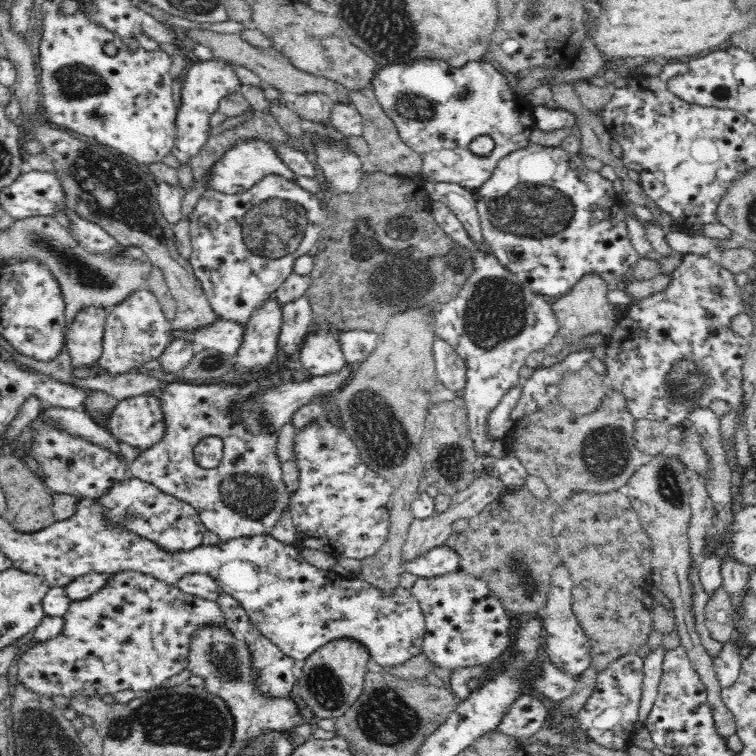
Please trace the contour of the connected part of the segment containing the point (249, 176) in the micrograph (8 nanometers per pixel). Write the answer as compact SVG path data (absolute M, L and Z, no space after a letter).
M244 140L244 142L238 142L236 146L226 150L220 160L216 160L210 166L206 175L206 179L208 179L207 188L218 190L224 194L238 194L252 188L254 184L269 174L278 174L296 181L298 175L293 170L290 170L282 162L282 159L277 156L273 149L275 144L276 142L266 142L265 140Z

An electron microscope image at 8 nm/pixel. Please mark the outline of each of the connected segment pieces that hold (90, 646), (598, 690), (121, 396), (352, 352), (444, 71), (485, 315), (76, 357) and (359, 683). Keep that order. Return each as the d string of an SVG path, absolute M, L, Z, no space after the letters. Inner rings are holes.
M136 570L114 573L111 579L88 598L72 601L63 616L64 628L54 638L39 642L18 660L17 680L26 688L52 696L104 696L122 690L140 694L160 687L168 678L187 668L189 646L195 632L204 625L226 627L224 613L217 601L186 594L177 585L170 585L150 574Z
M624 654L597 674L595 687L585 705L577 714L579 728L596 744L610 750L628 749L628 740L634 736L634 724L639 720L639 706L643 682L643 658Z
M128 372L83 379L72 378L72 386L83 387L92 391L104 391L120 401L158 390L163 386L163 383L155 377L143 373Z
M350 330L339 332L337 341L342 348L343 356L350 366L363 363L376 349L378 335L374 332Z
M412 60L408 64L379 66L374 72L371 87L384 112L394 121L402 141L416 151L423 160L420 174L430 181L456 182L463 187L478 189L490 176L496 165L506 154L526 148L530 132L537 126L533 109L526 97L513 93L513 79L502 75L494 65L483 60L468 62L462 68L454 68L443 60ZM478 136L490 136L495 147L490 155L477 156L470 151L470 142Z
M434 201L430 202L430 209L433 213L433 217L435 221L440 225L440 228L443 228L443 231L448 234L448 236L456 242L456 244L461 244L466 248L471 250L471 254L473 254L473 271L469 274L469 277L466 279L466 282L462 286L460 293L458 296L454 296L450 302L444 304L443 306L436 309L434 313L434 322L432 322L432 331L434 331L434 335L436 335L436 339L442 339L446 341L450 346L456 350L456 353L463 359L465 362L465 366L467 367L466 374L466 386L464 386L463 397L461 401L463 405L467 408L468 415L468 423L469 423L469 437L471 437L474 441L475 447L475 455L480 458L484 456L488 456L490 454L490 450L492 450L492 446L494 446L493 438L489 438L489 427L487 424L486 418L488 418L488 414L496 408L497 404L501 401L501 398L508 392L508 389L512 387L518 386L522 384L522 380L519 378L519 370L522 366L525 366L526 358L528 355L534 351L543 350L545 346L558 334L558 330L560 330L560 325L558 325L558 321L556 321L556 317L554 317L554 310L552 302L548 302L548 298L543 298L540 294L534 293L530 289L526 289L521 285L521 282L514 276L504 265L499 263L499 260L495 257L494 254L490 254L486 256L486 253L482 253L480 249L478 249L478 245L476 243L472 243L472 239L470 239L470 235L466 233L466 229L464 229L463 224L460 222L460 219L445 205L443 202Z
M88 306L76 314L72 326L68 328L65 346L72 359L72 367L80 370L92 368L103 354L106 308Z
M351 638L332 640L312 652L305 661L301 675L297 678L295 694L298 694L303 704L318 718L335 720L342 716L362 694L364 678L367 674L369 652L359 642Z

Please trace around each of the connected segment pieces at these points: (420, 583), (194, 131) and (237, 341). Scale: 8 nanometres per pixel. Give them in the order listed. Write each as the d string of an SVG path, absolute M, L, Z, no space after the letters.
M463 570L436 577L418 578L411 593L422 607L425 616L423 653L437 666L454 670L478 666L498 658L510 648L510 621L515 617L508 612L503 601L496 597L487 583Z
M215 58L200 61L191 66L183 82L181 104L177 108L176 136L171 153L180 161L178 171L179 187L183 192L194 188L194 177L191 168L187 166L189 160L199 152L200 148L210 138L210 116L218 112L218 104L224 96L240 90L240 79L227 61Z
M217 320L214 324L208 324L194 332L174 329L172 338L196 342L196 344L202 344L204 349L218 350L223 354L235 356L242 346L244 332L244 325L230 320Z

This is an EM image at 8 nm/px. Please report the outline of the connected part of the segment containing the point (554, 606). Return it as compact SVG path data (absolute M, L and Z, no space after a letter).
M559 565L551 576L551 587L547 596L547 603L542 610L542 626L544 636L546 660L556 665L558 669L579 676L591 665L590 638L583 631L577 616L572 610L572 584L570 572L562 565Z

